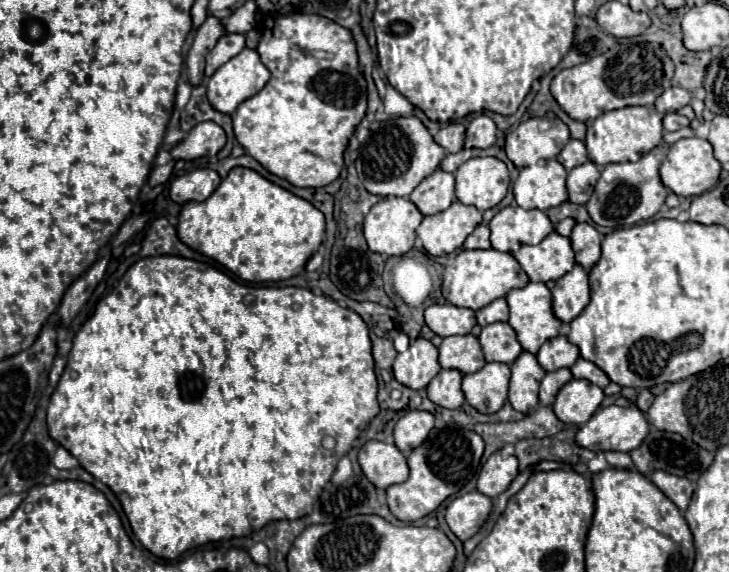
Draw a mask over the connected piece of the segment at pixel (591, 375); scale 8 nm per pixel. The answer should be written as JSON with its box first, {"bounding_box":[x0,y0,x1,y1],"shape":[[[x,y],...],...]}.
{"bounding_box":[570,358,610,388],"shape":[[[578,358],[576,364],[570,368],[574,378],[584,378],[584,380],[590,380],[592,384],[600,386],[600,388],[606,388],[610,384],[610,378],[592,362],[584,360],[584,358]]]}

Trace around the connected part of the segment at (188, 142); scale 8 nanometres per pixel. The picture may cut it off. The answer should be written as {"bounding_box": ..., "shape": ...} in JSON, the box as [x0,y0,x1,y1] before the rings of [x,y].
{"bounding_box":[172,122,226,160],"shape":[[[200,122],[190,134],[172,150],[176,160],[214,158],[226,144],[226,132],[216,122]]]}

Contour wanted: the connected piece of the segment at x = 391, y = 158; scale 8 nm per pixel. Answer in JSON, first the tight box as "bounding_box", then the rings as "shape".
{"bounding_box":[356,116,446,196],"shape":[[[416,116],[390,118],[380,122],[380,128],[362,146],[356,170],[364,188],[372,194],[410,196],[410,192],[440,166],[444,156],[446,150],[434,142],[426,126]]]}

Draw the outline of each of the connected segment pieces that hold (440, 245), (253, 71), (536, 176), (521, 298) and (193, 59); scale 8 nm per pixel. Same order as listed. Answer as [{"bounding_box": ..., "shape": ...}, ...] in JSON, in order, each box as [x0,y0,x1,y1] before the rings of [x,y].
[{"bounding_box":[416,200,482,256],"shape":[[[454,200],[446,210],[424,216],[416,234],[430,256],[450,254],[460,248],[466,236],[482,222],[482,212]]]},{"bounding_box":[208,48,270,114],"shape":[[[244,48],[238,56],[220,66],[208,80],[208,102],[222,114],[234,114],[240,102],[258,94],[268,82],[270,72],[260,62],[256,50]]]},{"bounding_box":[512,160,568,210],"shape":[[[542,160],[522,168],[512,190],[518,206],[548,210],[568,200],[566,168],[558,160]]]},{"bounding_box":[506,282,562,354],"shape":[[[528,282],[524,288],[510,290],[506,294],[506,300],[508,300],[508,306],[510,306],[510,320],[508,320],[508,324],[518,332],[518,340],[520,340],[520,344],[522,344],[522,348],[526,352],[536,354],[540,350],[540,346],[548,338],[556,338],[560,334],[562,322],[552,312],[552,294],[550,294],[546,284],[542,284],[542,282]]]},{"bounding_box":[186,14,228,84],"shape":[[[208,14],[204,24],[196,30],[194,42],[186,54],[190,84],[200,84],[204,80],[204,58],[206,58],[208,50],[212,50],[224,34],[228,34],[228,32],[226,32],[224,24],[220,22],[220,18]]]}]

